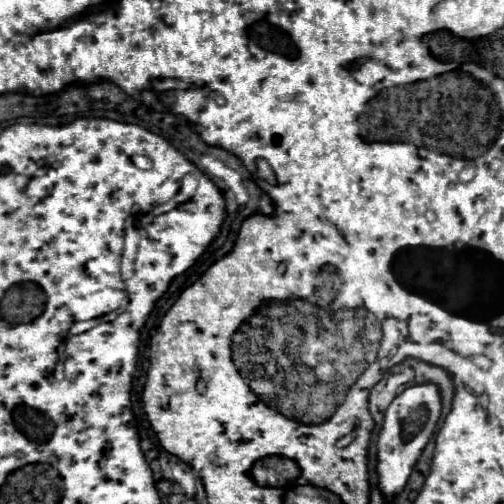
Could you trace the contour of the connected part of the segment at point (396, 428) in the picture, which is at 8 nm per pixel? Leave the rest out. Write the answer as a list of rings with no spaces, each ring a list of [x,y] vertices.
[[[433,382],[415,384],[415,386],[405,388],[399,396],[395,396],[391,406],[387,408],[385,424],[383,424],[383,430],[377,440],[379,488],[387,500],[397,496],[405,488],[407,478],[413,472],[413,466],[415,466],[417,458],[421,456],[423,448],[427,446],[427,442],[437,426],[439,416],[441,416],[441,392],[439,392],[439,386]]]

